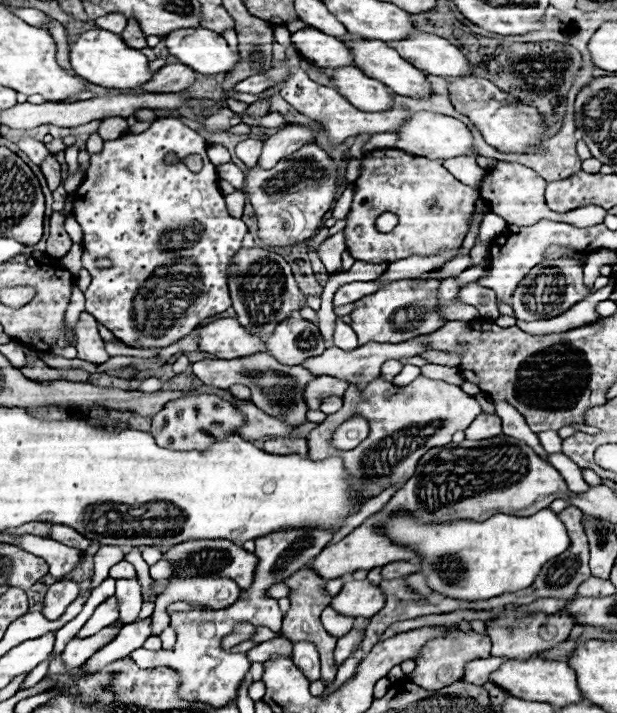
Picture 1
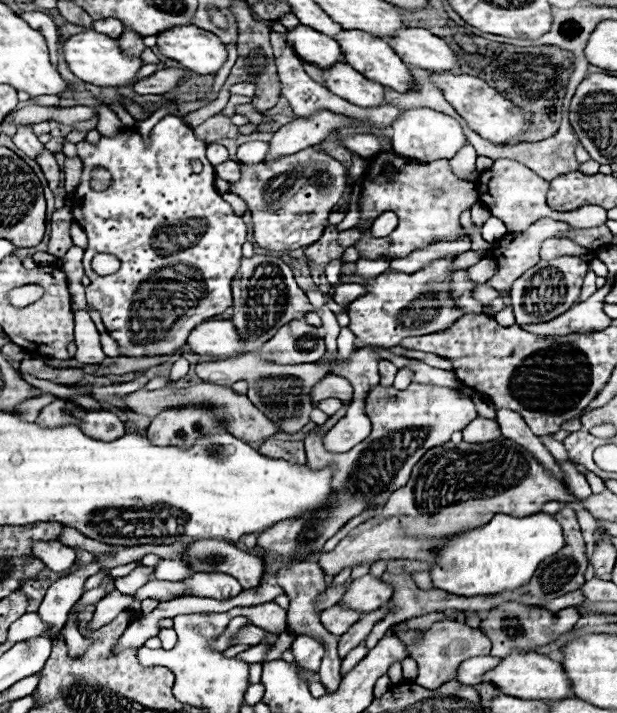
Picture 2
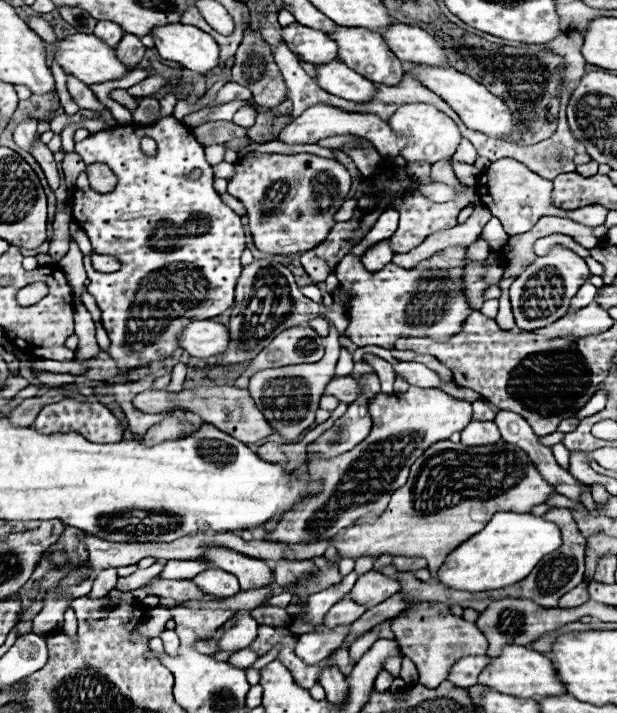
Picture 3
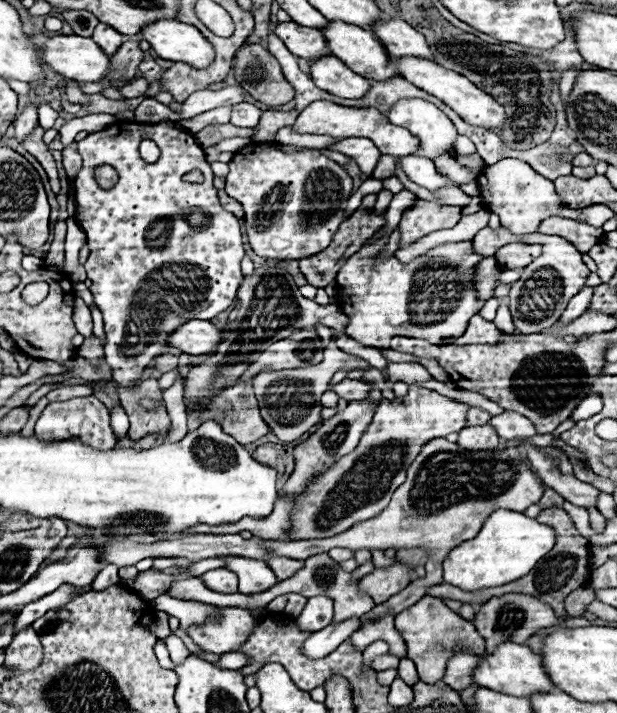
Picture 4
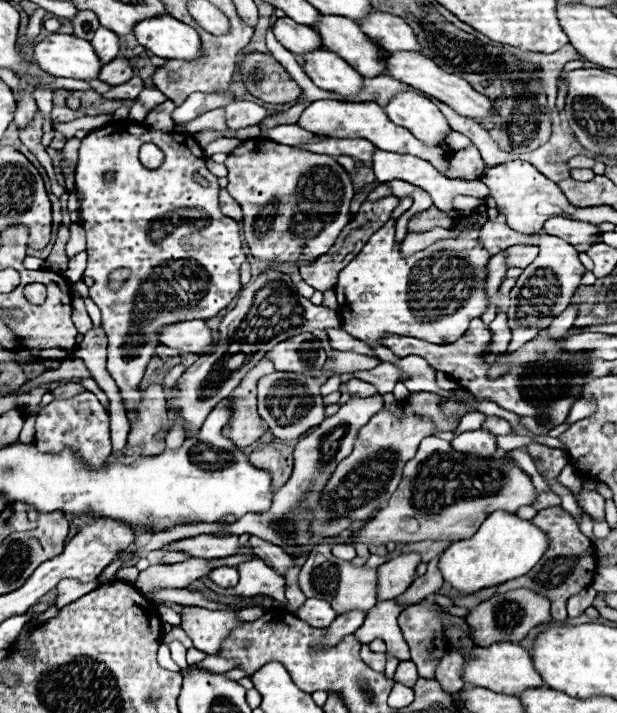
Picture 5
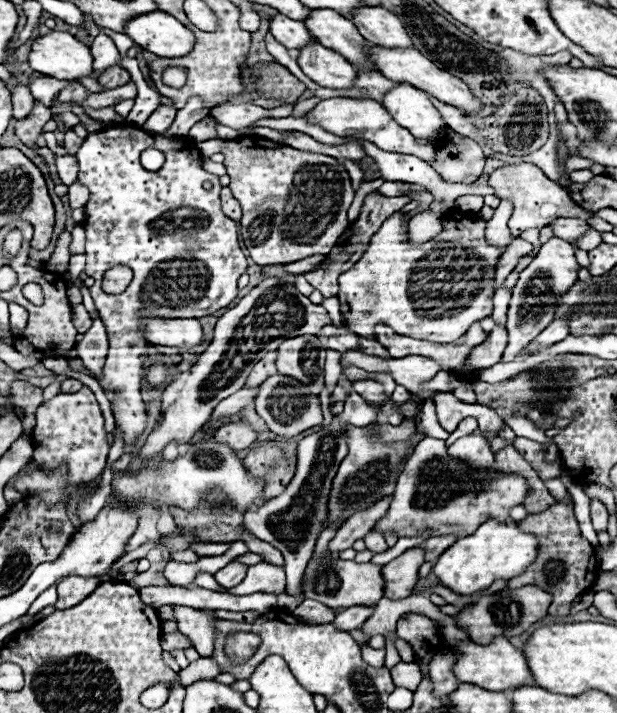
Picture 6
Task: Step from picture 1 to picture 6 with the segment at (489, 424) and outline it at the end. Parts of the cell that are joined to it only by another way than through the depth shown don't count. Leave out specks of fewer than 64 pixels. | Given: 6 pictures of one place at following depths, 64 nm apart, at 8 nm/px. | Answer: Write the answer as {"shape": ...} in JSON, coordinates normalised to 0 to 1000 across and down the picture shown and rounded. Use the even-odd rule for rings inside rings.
{"shape":[[[762,609],[739,617],[726,628],[726,637],[736,645],[746,645],[771,659],[791,659],[797,656],[797,648],[801,648],[801,637],[794,634],[794,620],[778,609]]]}

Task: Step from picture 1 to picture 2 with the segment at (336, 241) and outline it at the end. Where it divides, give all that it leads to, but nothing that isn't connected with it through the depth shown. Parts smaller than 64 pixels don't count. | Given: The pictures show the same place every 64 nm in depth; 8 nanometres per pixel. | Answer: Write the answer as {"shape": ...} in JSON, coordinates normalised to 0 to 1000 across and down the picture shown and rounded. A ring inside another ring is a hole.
{"shape":[[[571,320],[571,323],[558,323],[548,334],[548,342],[564,348],[564,345],[574,345],[577,339],[583,335],[590,321],[588,320]],[[551,363],[536,366],[528,373],[528,390],[535,398],[545,398],[551,393],[551,380],[554,374],[554,366]]]}

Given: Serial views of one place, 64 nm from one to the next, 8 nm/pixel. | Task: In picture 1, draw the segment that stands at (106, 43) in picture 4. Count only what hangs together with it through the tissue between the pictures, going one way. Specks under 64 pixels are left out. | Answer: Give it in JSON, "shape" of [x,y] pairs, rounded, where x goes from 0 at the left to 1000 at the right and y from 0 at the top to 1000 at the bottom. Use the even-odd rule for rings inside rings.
{"shape":[[[172,20],[165,25],[156,25],[152,31],[162,42],[175,42],[185,48],[194,48],[204,39],[204,25],[198,25],[198,20]]]}

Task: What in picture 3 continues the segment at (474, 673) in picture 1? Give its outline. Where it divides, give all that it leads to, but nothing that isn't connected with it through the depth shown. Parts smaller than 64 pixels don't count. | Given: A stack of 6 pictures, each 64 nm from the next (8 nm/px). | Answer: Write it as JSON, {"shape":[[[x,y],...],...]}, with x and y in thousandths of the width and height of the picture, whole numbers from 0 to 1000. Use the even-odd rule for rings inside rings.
{"shape":[[[755,920],[746,923],[739,928],[739,934],[729,937],[726,954],[739,962],[739,965],[762,965],[771,959],[778,940],[784,940],[784,934],[794,928],[791,920]]]}

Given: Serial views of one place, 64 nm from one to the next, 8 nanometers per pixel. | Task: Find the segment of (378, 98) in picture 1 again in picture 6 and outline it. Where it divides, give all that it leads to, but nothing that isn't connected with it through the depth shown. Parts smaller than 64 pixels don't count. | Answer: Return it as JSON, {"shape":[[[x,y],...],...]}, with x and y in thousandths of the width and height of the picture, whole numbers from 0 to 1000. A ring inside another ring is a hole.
{"shape":[[[502,59],[483,70],[483,90],[499,109],[528,123],[567,123],[577,109],[577,95],[515,59]]]}

